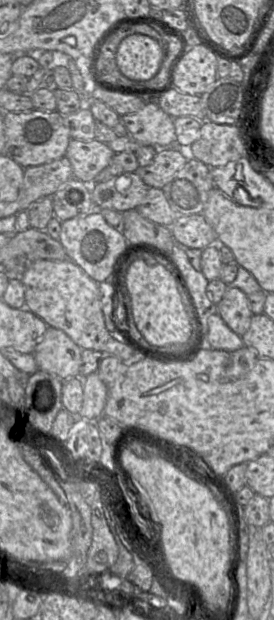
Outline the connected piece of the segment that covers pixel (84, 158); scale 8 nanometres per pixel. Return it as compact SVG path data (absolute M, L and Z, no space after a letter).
M71 139L65 157L70 161L73 177L91 185L96 176L109 165L114 155L108 144L97 139Z

